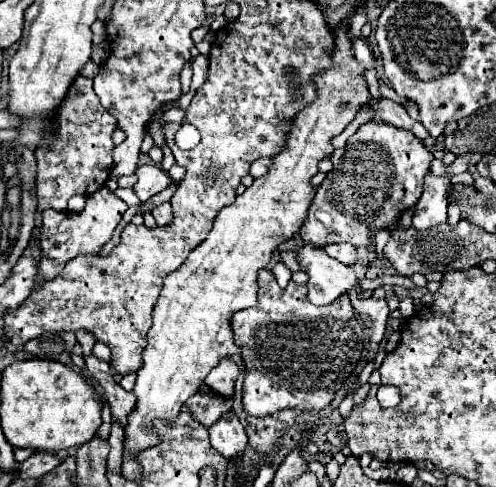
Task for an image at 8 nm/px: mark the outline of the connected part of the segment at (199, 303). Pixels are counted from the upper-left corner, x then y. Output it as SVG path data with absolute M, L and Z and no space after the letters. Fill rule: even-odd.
M335 29L333 37L335 65L315 77L319 97L295 119L283 153L273 157L267 175L255 179L233 205L219 211L203 245L199 245L187 257L185 265L171 273L163 285L159 301L153 307L153 327L147 333L143 367L137 371L133 387L137 405L127 417L127 453L141 453L159 445L161 435L153 431L153 421L175 421L183 403L199 389L207 373L223 357L241 353L233 341L233 313L257 305L257 271L267 267L277 245L291 239L303 225L315 195L309 179L317 173L319 159L333 153L329 141L339 135L369 101L363 67L351 53L351 35L343 29ZM343 103L347 103L345 109L341 109Z

